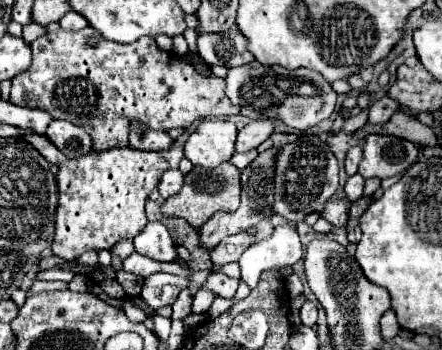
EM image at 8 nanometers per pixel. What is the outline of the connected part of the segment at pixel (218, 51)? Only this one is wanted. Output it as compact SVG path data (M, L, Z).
M239 30L231 34L201 34L197 40L199 56L207 64L221 64L227 68L253 62L253 54L247 52L247 42Z

